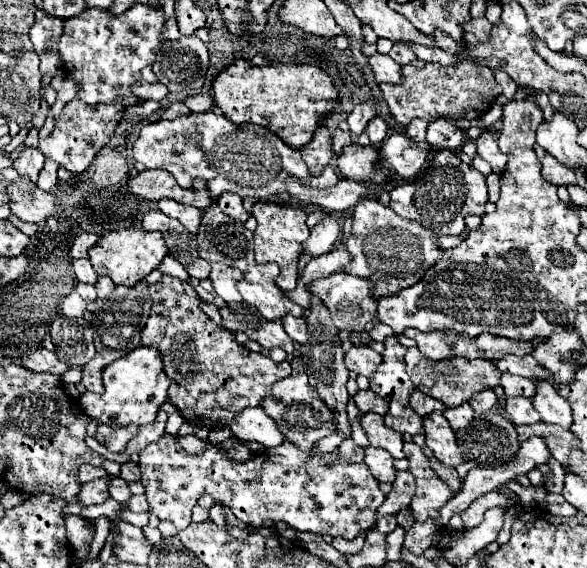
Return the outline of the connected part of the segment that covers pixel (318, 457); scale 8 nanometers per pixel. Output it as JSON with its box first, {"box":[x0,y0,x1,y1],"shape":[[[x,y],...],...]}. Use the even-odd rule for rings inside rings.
{"box":[139,434,385,540],"shape":[[[165,434],[139,454],[139,468],[149,500],[149,514],[173,522],[177,530],[191,524],[191,508],[207,492],[253,528],[263,526],[263,522],[287,522],[299,532],[353,540],[361,531],[374,528],[375,514],[385,494],[379,490],[379,482],[371,476],[365,462],[343,464],[337,450],[329,454],[311,450],[309,454],[297,450],[291,442],[283,442],[273,450],[255,454],[247,462],[233,462],[219,446],[207,446],[203,454],[189,454]]]}

